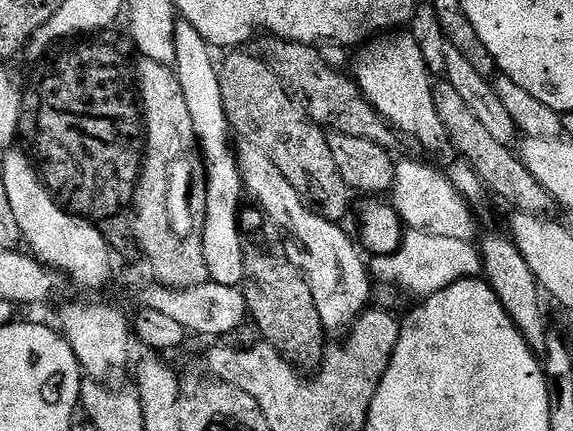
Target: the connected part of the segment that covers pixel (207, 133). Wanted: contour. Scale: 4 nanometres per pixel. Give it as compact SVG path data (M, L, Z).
M178 20L175 27L175 63L172 68L183 87L183 99L187 99L187 111L191 111L191 123L195 127L198 146L205 163L207 182L207 219L203 227L203 259L207 259L209 280L224 285L240 286L245 279L245 246L243 232L237 226L237 208L243 198L241 172L237 166L234 142L229 142L231 130L223 111L223 95L219 87L221 78L218 66L213 65L211 47L191 27L191 23Z

